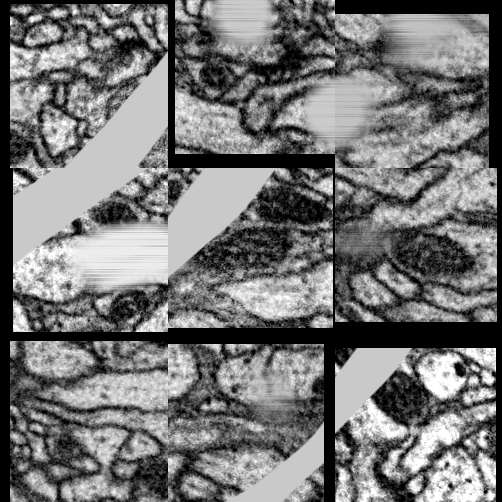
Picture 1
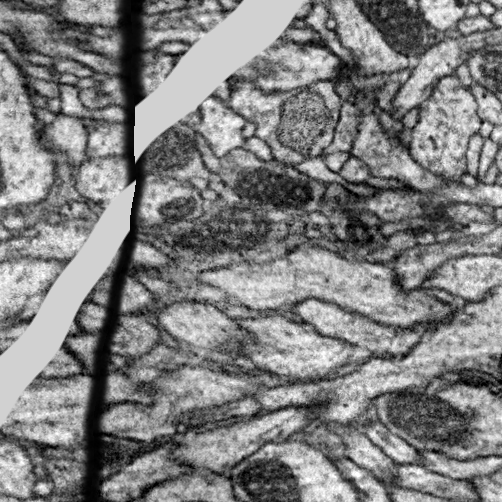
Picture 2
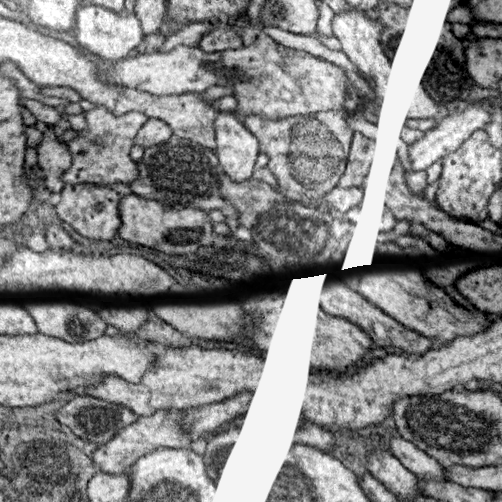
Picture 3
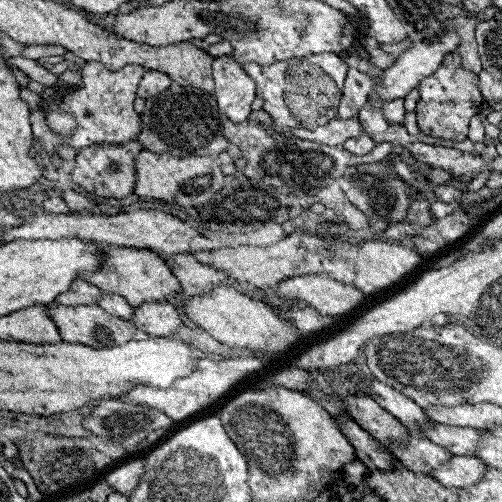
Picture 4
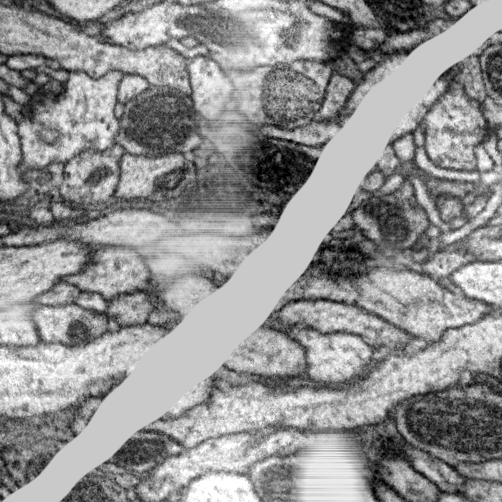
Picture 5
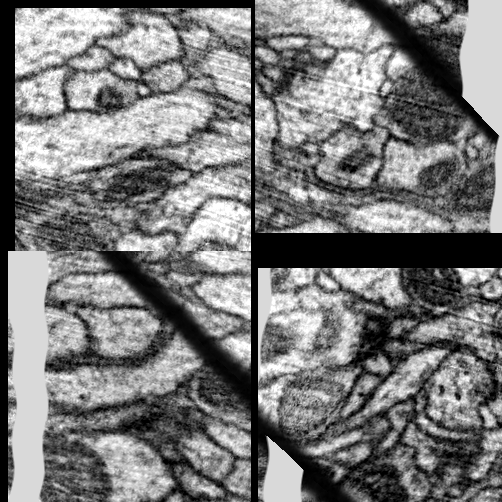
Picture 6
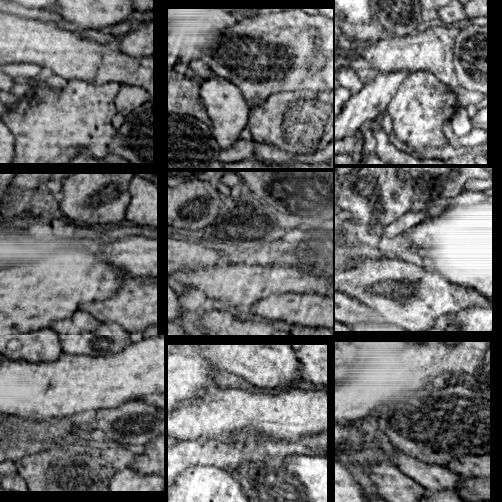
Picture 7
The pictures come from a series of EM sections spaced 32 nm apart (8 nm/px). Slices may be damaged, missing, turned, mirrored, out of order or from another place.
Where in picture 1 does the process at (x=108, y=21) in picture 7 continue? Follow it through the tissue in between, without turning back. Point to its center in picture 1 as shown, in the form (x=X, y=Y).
(x=46, y=355)

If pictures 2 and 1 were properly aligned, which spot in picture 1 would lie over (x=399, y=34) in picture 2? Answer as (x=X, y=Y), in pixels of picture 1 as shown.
(x=398, y=401)

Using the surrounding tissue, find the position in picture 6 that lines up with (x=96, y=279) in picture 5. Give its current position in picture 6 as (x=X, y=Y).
(x=125, y=43)

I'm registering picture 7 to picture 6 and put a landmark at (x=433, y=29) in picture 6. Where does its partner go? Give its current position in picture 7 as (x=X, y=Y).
(x=225, y=32)

